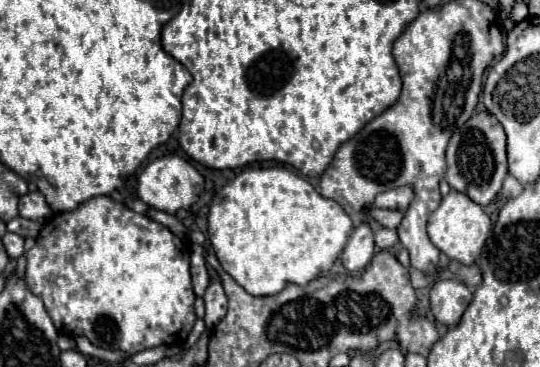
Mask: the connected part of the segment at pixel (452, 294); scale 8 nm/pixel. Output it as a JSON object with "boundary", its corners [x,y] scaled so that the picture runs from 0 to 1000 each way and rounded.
{"boundary":[[[819,760],[796,793],[796,842],[811,880],[844,886],[874,820],[874,793],[848,760]]]}

